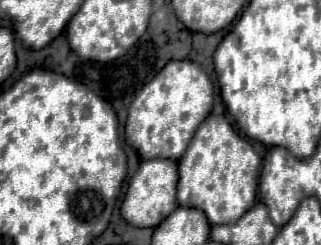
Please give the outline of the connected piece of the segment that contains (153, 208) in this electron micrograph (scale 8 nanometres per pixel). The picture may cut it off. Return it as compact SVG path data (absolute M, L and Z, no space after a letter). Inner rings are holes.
M160 158L142 160L128 184L126 196L120 206L120 214L132 226L156 228L172 210L178 208L176 184L178 184L178 164L174 160L160 160Z

